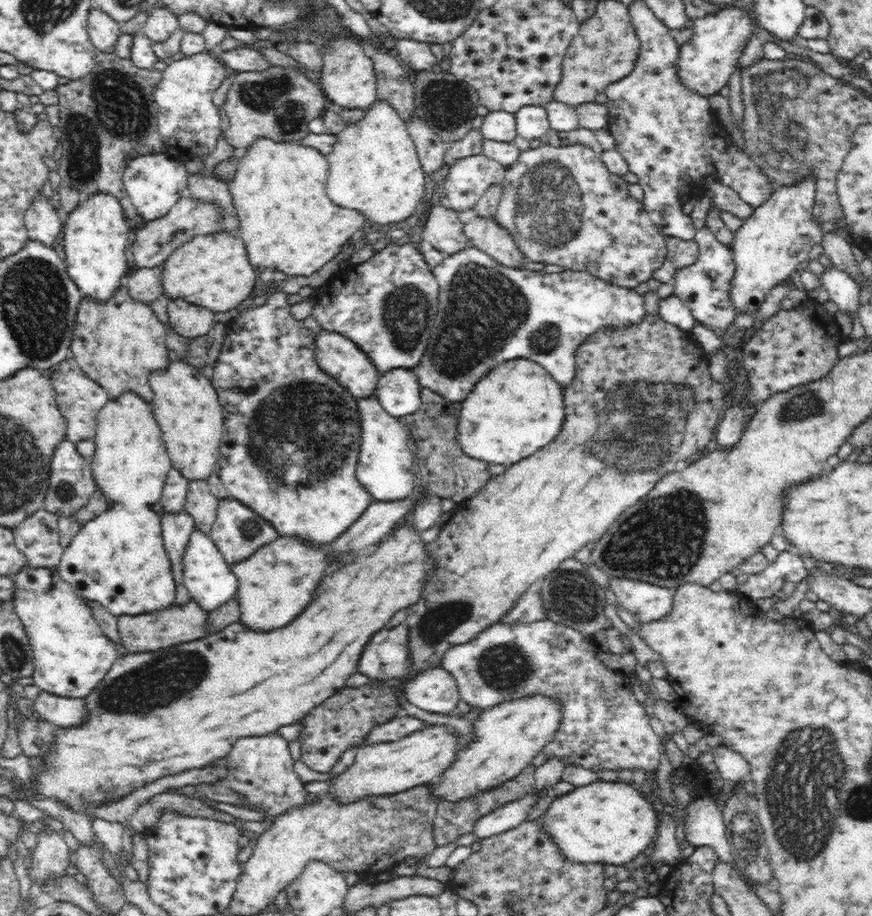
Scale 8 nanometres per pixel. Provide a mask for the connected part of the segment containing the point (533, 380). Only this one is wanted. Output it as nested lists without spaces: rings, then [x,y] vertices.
[[[515,359],[496,366],[480,384],[461,401],[457,416],[456,440],[459,447],[470,459],[483,460],[489,464],[516,464],[538,452],[543,446],[550,445],[559,435],[565,421],[565,404],[561,386],[540,364],[527,359]]]

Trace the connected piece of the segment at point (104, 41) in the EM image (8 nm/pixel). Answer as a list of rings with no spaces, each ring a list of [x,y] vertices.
[[[92,8],[87,18],[87,32],[90,41],[102,52],[114,52],[114,47],[122,32],[120,23],[102,11]]]

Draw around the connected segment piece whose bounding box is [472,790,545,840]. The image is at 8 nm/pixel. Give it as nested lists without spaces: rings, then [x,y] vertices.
[[[534,790],[531,794],[524,796],[524,798],[504,804],[490,814],[482,816],[474,825],[473,835],[478,836],[478,840],[482,840],[516,828],[516,826],[522,824],[522,821],[526,821],[526,816],[528,816],[528,813],[533,809],[539,796],[544,791]]]

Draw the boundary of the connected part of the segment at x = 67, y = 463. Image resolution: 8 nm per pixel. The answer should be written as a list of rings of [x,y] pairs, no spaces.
[[[65,438],[58,444],[49,467],[49,486],[45,492],[44,509],[60,517],[76,513],[97,490],[90,462],[78,452],[74,441]]]

